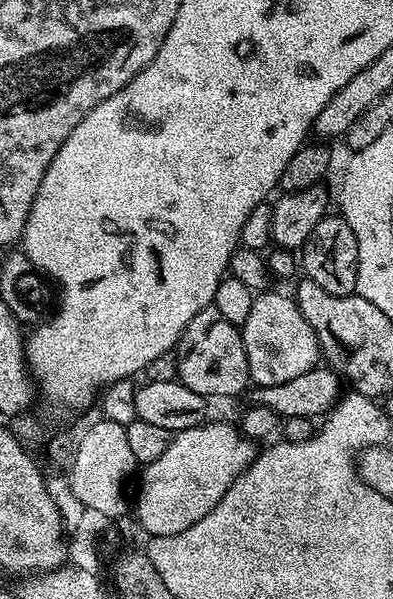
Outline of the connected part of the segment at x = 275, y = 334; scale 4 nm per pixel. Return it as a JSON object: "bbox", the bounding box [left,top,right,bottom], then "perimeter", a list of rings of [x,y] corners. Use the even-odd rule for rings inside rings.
{"bbox":[240,290,320,388],"perimeter":[[[262,290],[255,295],[252,311],[240,328],[244,350],[248,354],[250,379],[258,388],[292,382],[292,378],[315,368],[320,360],[318,339],[304,314],[300,314],[297,299],[290,297],[289,300],[278,292],[270,291]]]}

